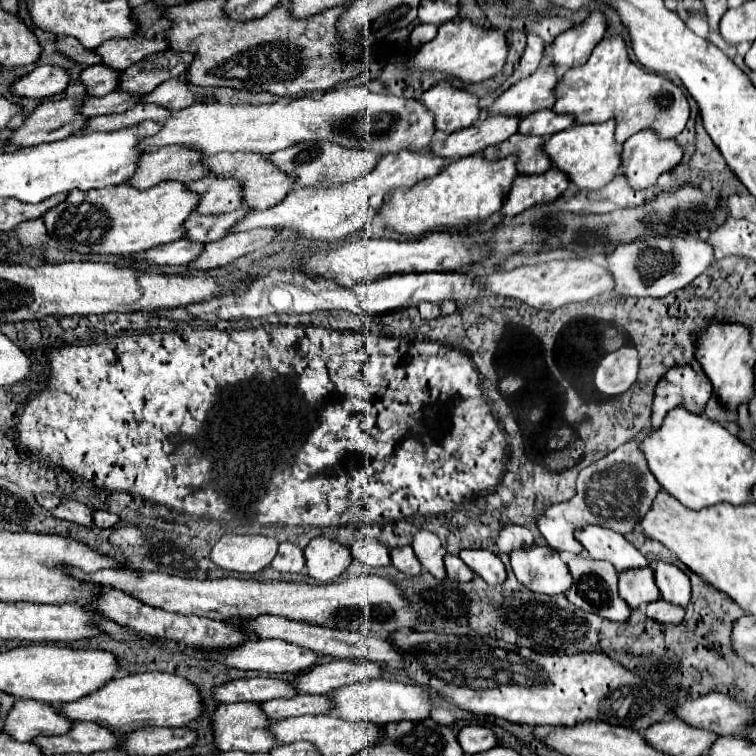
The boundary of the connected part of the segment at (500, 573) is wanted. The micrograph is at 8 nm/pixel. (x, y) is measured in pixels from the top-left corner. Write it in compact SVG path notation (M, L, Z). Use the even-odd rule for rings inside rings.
M463 549L459 557L489 585L497 585L505 581L505 565L503 561L493 553L485 549Z

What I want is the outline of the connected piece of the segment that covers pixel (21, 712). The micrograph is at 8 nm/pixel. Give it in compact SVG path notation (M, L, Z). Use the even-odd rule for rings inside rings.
M19 699L11 709L3 731L17 741L31 741L33 737L41 735L49 737L69 733L71 725L73 721L53 705L31 699Z

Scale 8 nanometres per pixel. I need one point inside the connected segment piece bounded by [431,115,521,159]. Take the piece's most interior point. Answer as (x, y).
(497, 128)

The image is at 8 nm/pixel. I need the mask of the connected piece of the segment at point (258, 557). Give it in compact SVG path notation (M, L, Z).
M223 535L213 547L211 559L227 571L257 573L275 559L277 547L275 539L263 535Z

